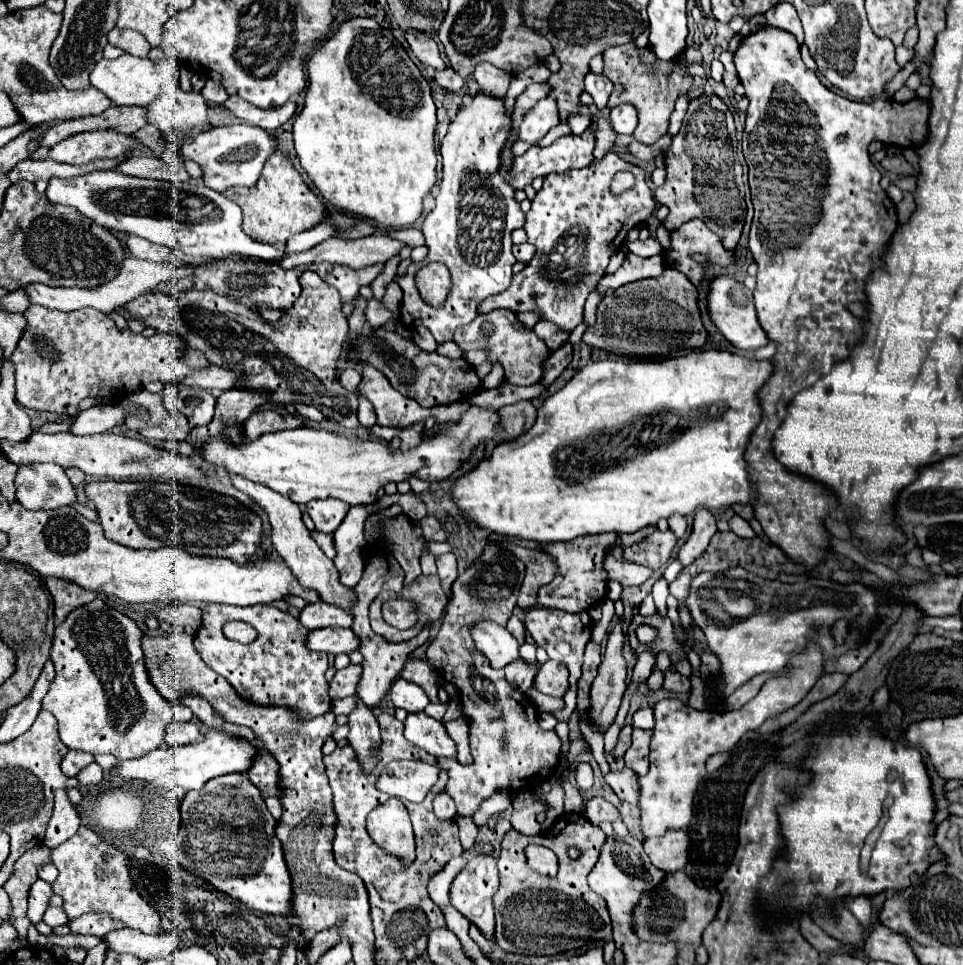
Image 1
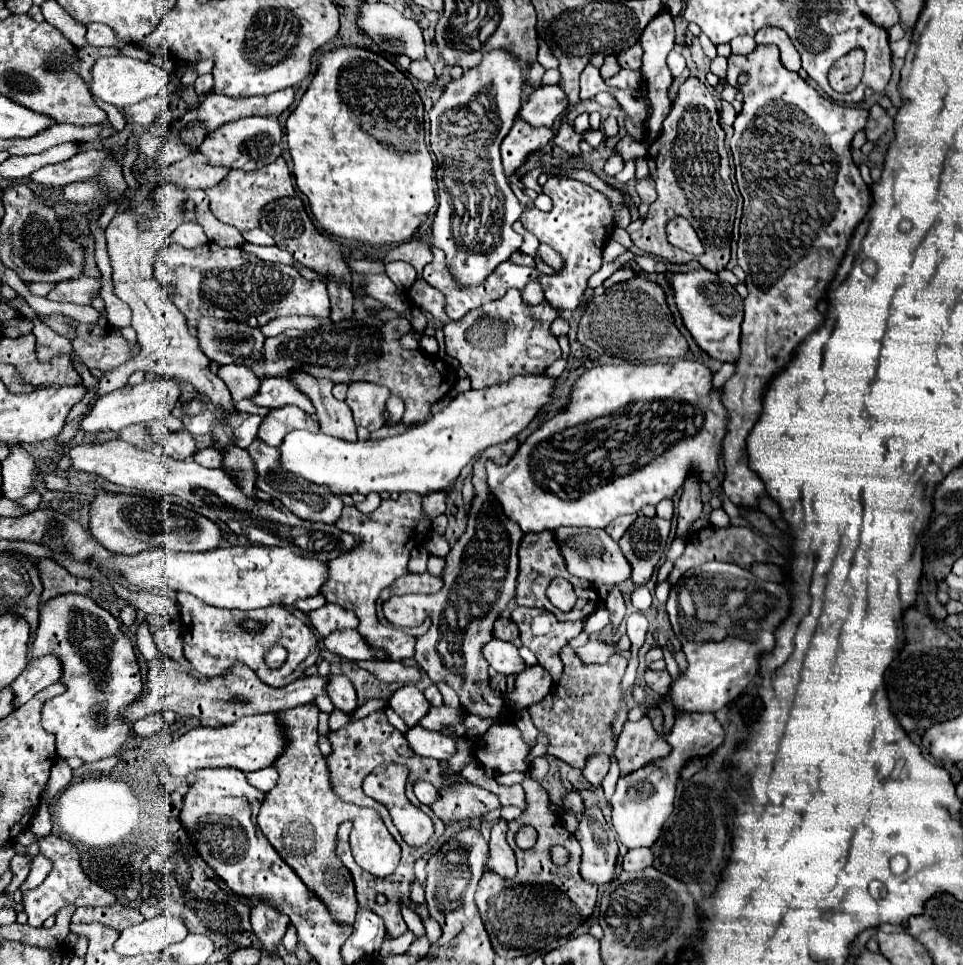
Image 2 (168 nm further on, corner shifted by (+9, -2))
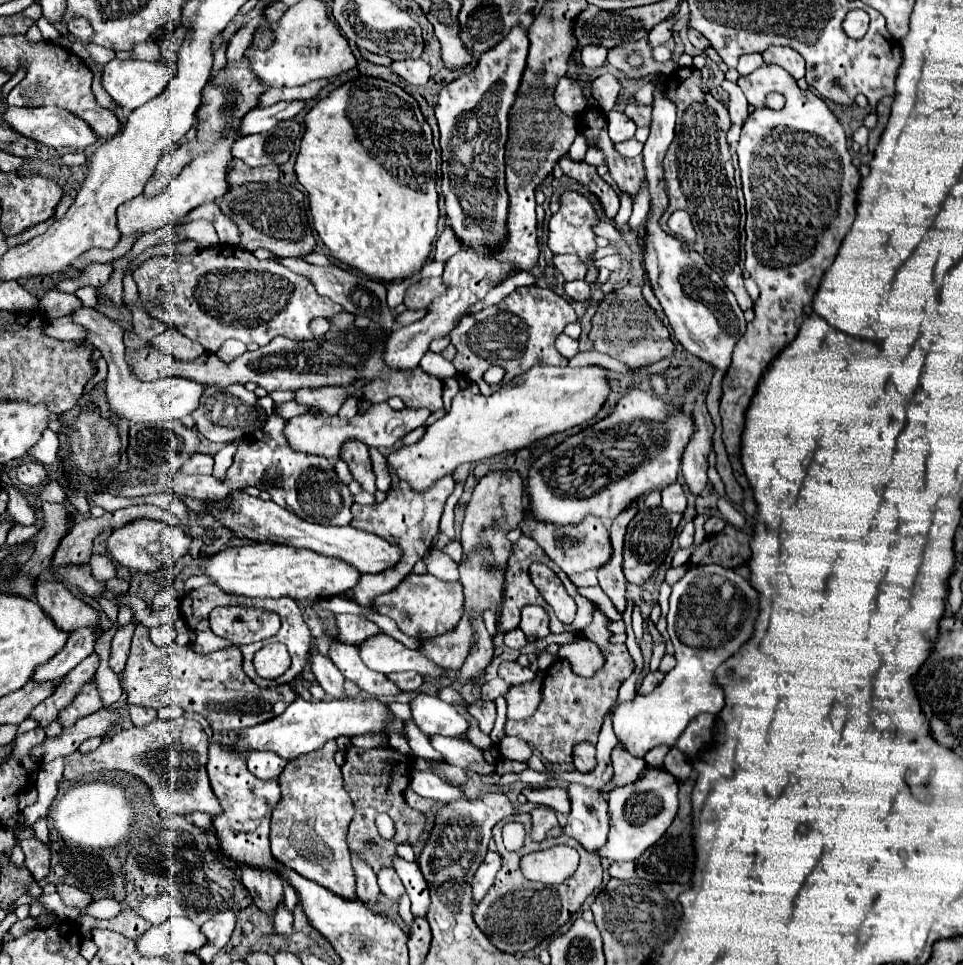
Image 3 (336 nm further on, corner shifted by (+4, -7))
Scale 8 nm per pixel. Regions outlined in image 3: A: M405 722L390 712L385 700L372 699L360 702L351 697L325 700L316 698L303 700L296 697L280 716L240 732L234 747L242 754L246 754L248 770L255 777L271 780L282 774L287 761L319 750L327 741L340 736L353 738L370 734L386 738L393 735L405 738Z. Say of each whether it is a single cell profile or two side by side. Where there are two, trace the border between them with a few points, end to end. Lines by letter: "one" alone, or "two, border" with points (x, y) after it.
A: two, border (246, 755), (253, 748), (270, 749), (286, 761)

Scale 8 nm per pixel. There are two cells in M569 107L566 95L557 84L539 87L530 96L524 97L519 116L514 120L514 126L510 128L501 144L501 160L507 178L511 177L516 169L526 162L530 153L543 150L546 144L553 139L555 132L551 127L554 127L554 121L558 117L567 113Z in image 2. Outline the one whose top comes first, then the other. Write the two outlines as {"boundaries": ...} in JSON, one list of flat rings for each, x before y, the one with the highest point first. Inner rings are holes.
{"boundaries":[[[547,85,524,97,519,117,531,127,551,128,558,117,567,113,569,107,567,97,558,85]],[[519,116,516,117,514,126,501,144,501,160,507,178,526,162,530,153,543,150,555,136,552,130,547,127,531,127]]]}

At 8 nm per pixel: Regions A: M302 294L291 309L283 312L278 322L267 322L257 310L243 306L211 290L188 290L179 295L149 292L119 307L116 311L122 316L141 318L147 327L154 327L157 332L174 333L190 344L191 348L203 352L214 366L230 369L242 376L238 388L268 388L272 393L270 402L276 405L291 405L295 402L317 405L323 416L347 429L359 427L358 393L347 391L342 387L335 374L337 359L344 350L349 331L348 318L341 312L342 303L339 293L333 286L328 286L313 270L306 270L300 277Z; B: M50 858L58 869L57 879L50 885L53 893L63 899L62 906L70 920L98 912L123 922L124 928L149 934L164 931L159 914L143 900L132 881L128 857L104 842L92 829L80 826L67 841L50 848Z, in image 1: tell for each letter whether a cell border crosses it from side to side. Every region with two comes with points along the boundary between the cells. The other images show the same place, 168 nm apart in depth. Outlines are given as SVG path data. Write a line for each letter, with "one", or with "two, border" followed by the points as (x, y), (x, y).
A: one
B: one

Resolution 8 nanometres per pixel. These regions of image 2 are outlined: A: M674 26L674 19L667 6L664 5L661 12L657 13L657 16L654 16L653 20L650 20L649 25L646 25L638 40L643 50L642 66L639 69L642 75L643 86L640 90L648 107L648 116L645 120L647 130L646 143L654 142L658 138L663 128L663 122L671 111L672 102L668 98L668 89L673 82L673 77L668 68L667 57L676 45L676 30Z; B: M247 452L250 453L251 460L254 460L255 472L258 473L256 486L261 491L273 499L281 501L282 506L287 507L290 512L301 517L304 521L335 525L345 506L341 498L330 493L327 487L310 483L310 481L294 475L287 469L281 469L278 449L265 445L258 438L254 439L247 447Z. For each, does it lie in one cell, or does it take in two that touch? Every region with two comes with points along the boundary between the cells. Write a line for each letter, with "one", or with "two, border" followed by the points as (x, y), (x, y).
A: one
B: one

